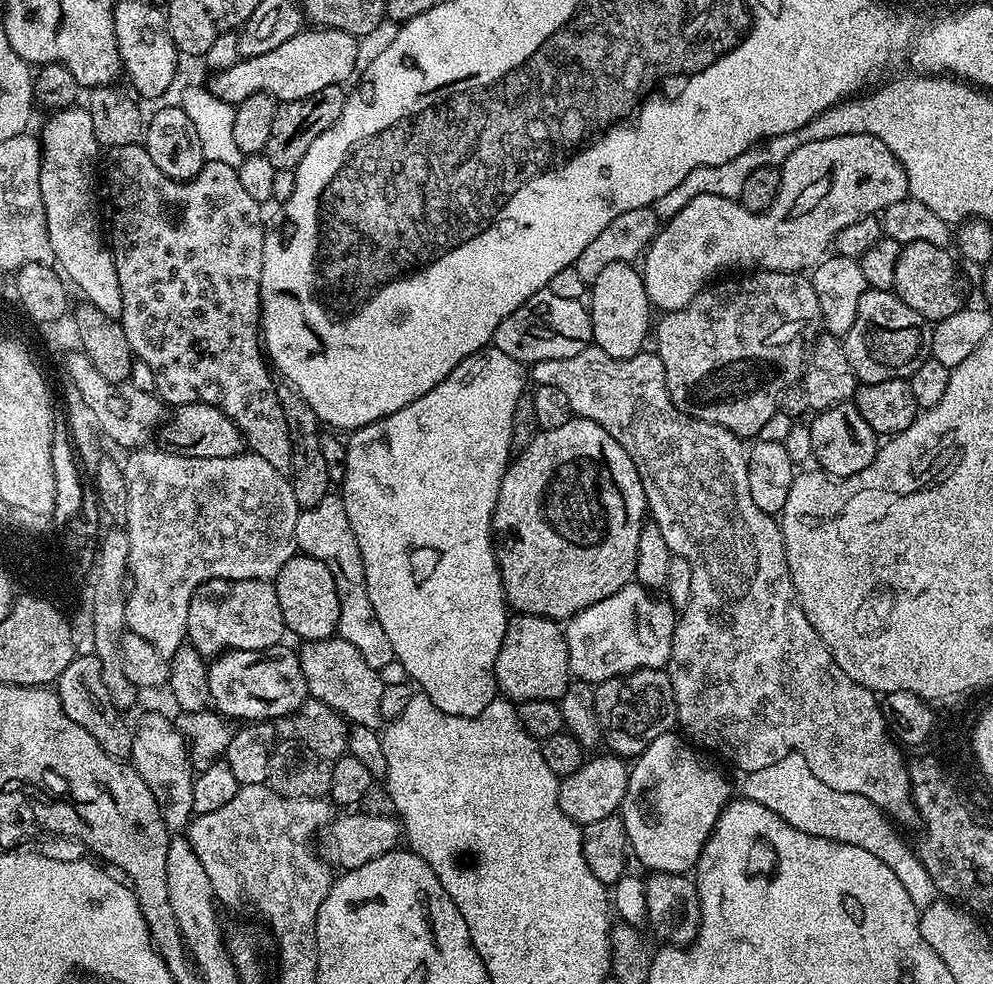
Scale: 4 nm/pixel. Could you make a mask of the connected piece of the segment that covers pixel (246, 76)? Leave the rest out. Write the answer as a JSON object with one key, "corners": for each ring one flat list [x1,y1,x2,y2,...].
{"corners":[[316,26,311,30,313,32,300,31,294,38,282,42,282,46,270,50,270,54,246,56,241,58,234,66,219,69,213,75,216,77,213,78,212,84,210,83,210,91,233,106,259,92,265,92,267,96,273,96,278,102,287,102,298,98,310,98,310,94,318,94,318,90,326,90,326,86,343,85,344,80,350,79,352,75,355,77,357,75,356,63,360,60,361,41,337,28]]}

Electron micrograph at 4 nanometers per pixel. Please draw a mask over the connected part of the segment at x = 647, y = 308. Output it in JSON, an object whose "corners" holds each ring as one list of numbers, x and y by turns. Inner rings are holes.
{"corners":[[614,262,610,266,606,266,606,270,602,270,602,274,598,274,596,280,591,281,590,311,592,313,592,344,597,348,601,348,606,354,610,354,610,358,625,360,626,358,634,358,639,352,645,351,644,339,647,336,649,339,654,309,652,303,648,301,641,269,635,263]]}

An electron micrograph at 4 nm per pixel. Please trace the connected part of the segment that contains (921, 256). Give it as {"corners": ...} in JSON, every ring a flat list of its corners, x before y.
{"corners":[[930,242,908,243,901,247,895,271,895,286,892,290,896,296,910,309,917,310,925,320,934,324,961,311,964,306,960,274,948,251,947,247,934,246]]}

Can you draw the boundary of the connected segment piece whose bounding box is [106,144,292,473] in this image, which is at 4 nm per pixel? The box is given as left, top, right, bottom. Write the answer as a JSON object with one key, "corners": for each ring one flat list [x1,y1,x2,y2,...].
{"corners":[[135,144,134,146,118,146,117,148,107,149,106,160,108,164,108,200,106,196,106,208,112,211,112,232,110,228,110,247,113,251,112,257,116,263,118,270,118,286,122,286,122,314,120,315,120,325,122,330,126,330,126,342,130,342,132,347,132,355,137,361,140,360,146,367,152,371,152,380,156,383,155,391,158,393,161,401,168,406,179,406,181,404,212,404,215,408,220,408,233,422,238,426,238,430,244,436,245,445,256,456,266,458,266,462,270,462,270,466,274,466,274,470,287,473,292,467,292,431,290,426,286,426,286,414,282,414,282,402,278,402,278,394,276,389,278,387,277,381,272,381,273,373,270,371,269,361,266,359,265,353,262,351,262,328,260,325,260,283,262,282,262,246,264,245,264,233,266,231,266,220,260,217,262,206,258,202,254,202,254,198,250,198,250,193,242,186,242,182,238,178,234,166,230,166,226,162,207,161,204,168,192,180,175,180,166,174,162,174,162,170,158,170,158,166,154,166,154,158,150,158,150,154,144,148,143,144]]}

